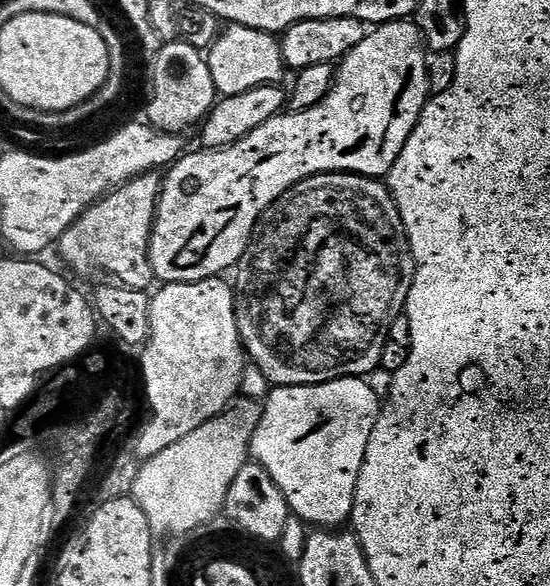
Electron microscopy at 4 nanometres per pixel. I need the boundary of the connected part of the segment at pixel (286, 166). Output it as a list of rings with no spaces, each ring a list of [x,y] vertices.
[[[406,18],[404,20],[393,20],[390,24],[376,25],[372,31],[366,34],[363,42],[359,42],[359,46],[355,46],[355,50],[348,52],[345,59],[340,61],[333,78],[333,89],[327,94],[327,98],[323,98],[323,102],[311,106],[311,110],[273,116],[267,123],[256,128],[251,134],[247,134],[239,142],[229,144],[225,148],[205,148],[200,150],[201,152],[191,153],[190,156],[189,153],[182,155],[181,159],[164,173],[161,197],[157,203],[157,217],[153,223],[153,233],[149,239],[149,257],[151,258],[154,277],[161,284],[186,284],[187,282],[212,280],[225,274],[228,268],[230,270],[236,269],[241,263],[261,215],[284,192],[291,190],[291,186],[295,186],[300,180],[306,180],[309,176],[323,174],[324,172],[354,172],[360,176],[388,177],[390,170],[395,166],[395,162],[403,150],[403,146],[407,146],[407,138],[411,138],[411,134],[421,117],[421,112],[430,98],[429,56],[427,55],[425,42],[421,39],[421,31],[417,28],[416,23],[412,19]]]

